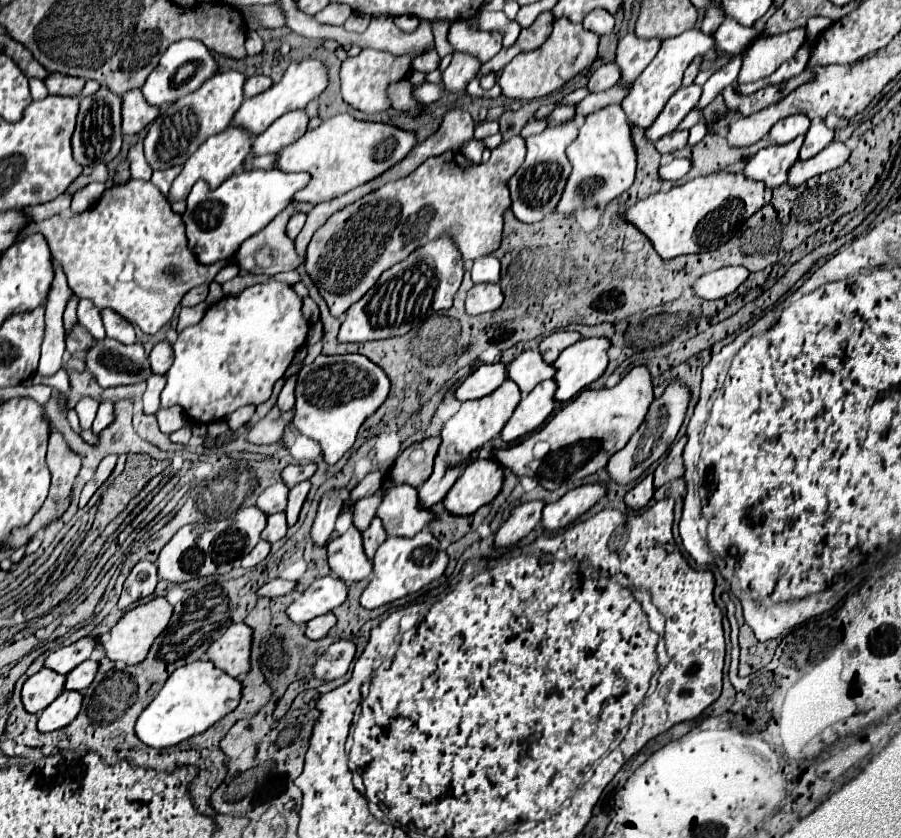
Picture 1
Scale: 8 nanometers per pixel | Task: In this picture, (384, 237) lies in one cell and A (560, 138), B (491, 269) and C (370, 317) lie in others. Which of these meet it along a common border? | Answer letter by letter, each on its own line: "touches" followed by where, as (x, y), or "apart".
A: touches (514, 174)
B: touches (483, 255)
C: touches (406, 257)

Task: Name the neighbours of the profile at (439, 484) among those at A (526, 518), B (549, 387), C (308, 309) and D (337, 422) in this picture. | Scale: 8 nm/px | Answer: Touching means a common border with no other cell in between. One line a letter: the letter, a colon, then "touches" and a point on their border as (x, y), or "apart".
A: apart
B: touches (510, 418)
C: apart
D: apart

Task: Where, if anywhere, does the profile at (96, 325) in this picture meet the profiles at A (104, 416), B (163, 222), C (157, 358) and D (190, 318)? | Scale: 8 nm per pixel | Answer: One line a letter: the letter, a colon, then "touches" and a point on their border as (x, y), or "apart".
A: apart
B: touches (91, 302)
C: apart
D: apart

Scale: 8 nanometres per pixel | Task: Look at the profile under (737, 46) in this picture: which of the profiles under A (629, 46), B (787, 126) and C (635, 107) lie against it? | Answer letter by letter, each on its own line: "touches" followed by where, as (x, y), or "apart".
A: apart
B: apart
C: touches (720, 48)

